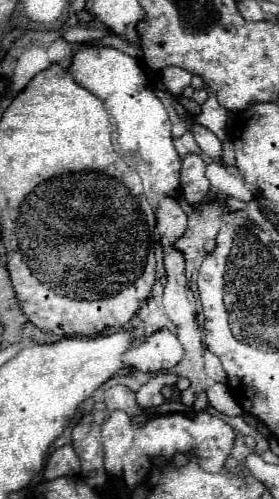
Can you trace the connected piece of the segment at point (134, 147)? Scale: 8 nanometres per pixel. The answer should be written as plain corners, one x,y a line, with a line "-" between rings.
83,43
83,45
77,45
73,51
69,73
79,85
97,93
105,101
109,113
117,121
117,143
121,151
123,153
129,151
149,163
151,187
147,187
147,191
155,195
177,197
180,189
181,161
173,149
173,139
169,133
171,121
169,121
165,105
153,93
152,83
149,84
147,81
141,61
109,45
97,47
91,43

